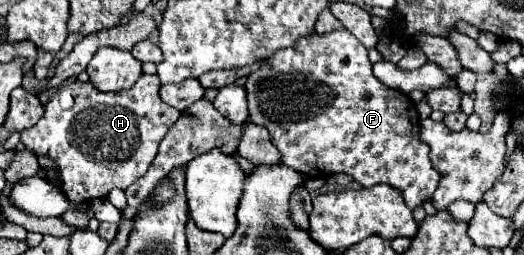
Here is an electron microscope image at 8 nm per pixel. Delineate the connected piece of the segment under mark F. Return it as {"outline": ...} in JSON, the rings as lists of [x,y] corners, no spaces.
{"outline":[[[346,29],[324,35],[310,33],[294,47],[268,55],[256,71],[248,73],[244,83],[250,119],[268,129],[272,143],[280,151],[280,163],[296,169],[304,177],[322,177],[334,173],[352,175],[362,187],[386,183],[398,189],[410,209],[420,207],[432,197],[440,175],[430,165],[428,145],[420,143],[420,117],[414,101],[372,75],[372,63],[366,47]]]}

